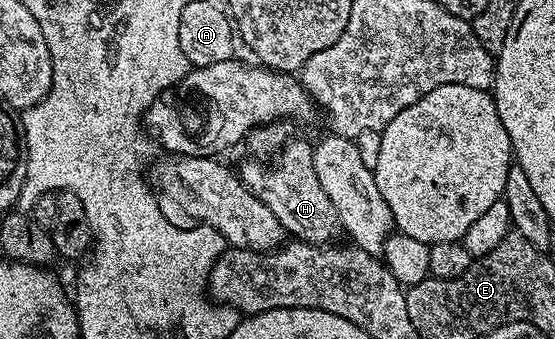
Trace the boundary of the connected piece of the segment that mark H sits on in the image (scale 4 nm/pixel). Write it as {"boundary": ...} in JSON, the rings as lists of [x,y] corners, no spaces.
{"boundary":[[[292,138],[279,155],[270,162],[247,158],[237,175],[243,185],[249,188],[269,210],[277,222],[281,222],[284,233],[288,237],[303,241],[304,244],[327,246],[332,243],[335,235],[340,235],[339,219],[333,202],[329,202],[329,194],[325,194],[321,181],[317,179],[317,170],[313,170],[312,141]]]}

